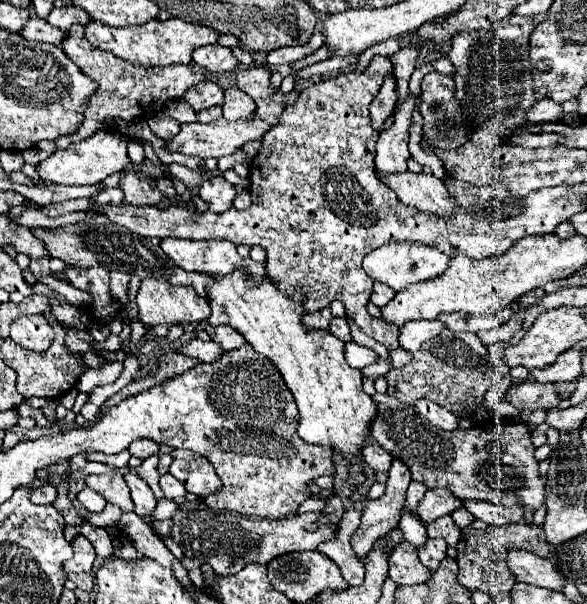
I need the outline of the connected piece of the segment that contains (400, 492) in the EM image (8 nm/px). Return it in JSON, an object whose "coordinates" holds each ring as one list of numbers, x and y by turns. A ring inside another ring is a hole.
{"coordinates":[[393,460,389,480,385,484,385,494,377,500,369,500,367,508,363,510,361,526,355,530,355,536,351,536,351,546,359,560,365,560,373,544,389,530,393,530,397,526,397,520,401,520,401,510,405,504,405,492,409,482,409,468,403,462]]}

